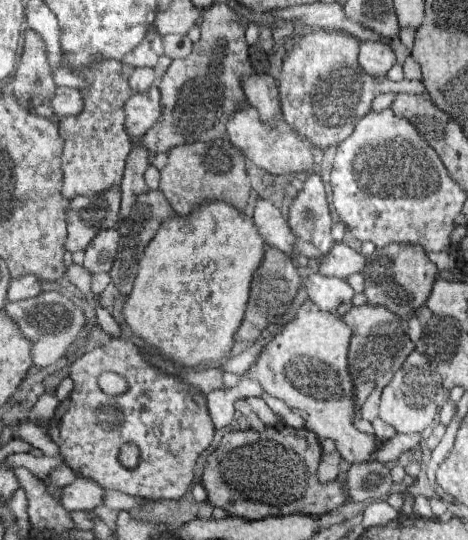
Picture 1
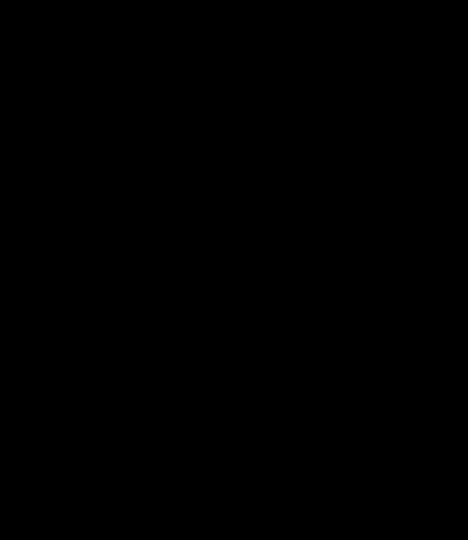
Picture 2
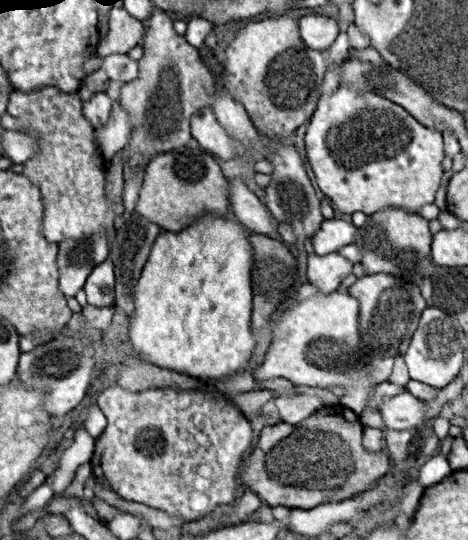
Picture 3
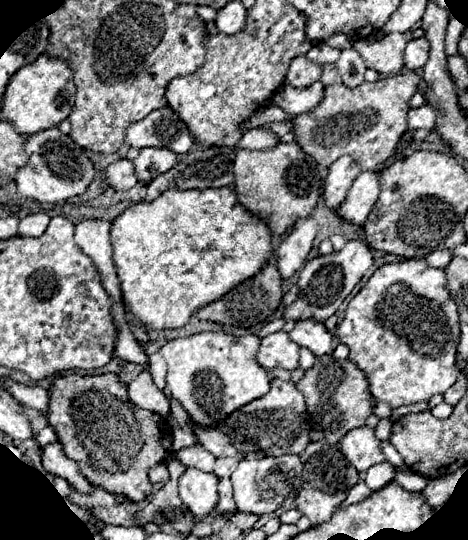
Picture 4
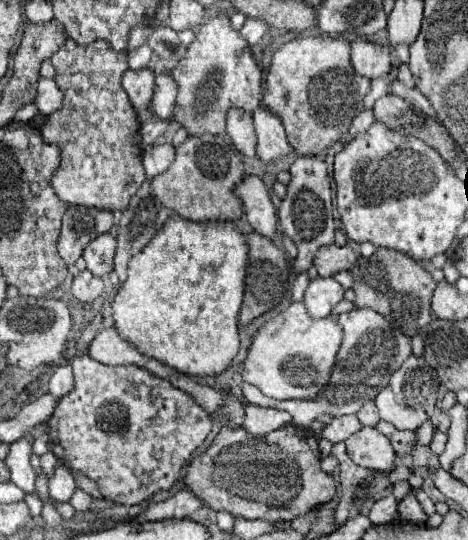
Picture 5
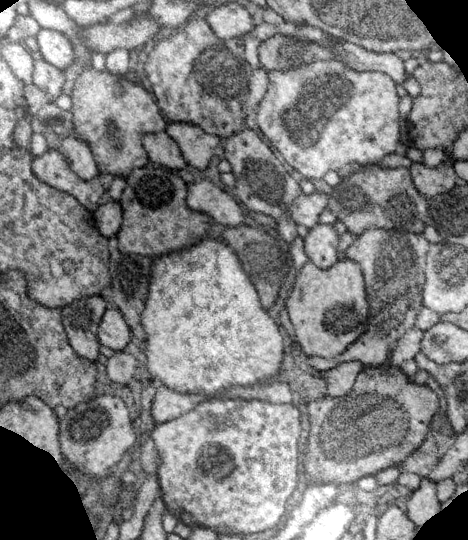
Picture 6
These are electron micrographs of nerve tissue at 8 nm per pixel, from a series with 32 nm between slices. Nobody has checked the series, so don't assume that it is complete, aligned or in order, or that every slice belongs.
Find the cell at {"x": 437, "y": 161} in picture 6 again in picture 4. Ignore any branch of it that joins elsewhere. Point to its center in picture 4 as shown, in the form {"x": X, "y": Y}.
{"x": 392, "y": 457}

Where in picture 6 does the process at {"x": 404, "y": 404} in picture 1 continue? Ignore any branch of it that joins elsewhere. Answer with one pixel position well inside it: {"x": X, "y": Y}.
{"x": 450, "y": 282}

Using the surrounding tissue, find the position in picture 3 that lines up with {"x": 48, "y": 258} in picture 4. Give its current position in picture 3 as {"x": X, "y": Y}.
{"x": 130, "y": 425}

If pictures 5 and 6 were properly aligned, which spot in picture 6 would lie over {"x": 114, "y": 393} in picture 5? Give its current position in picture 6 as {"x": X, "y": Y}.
{"x": 202, "y": 439}

